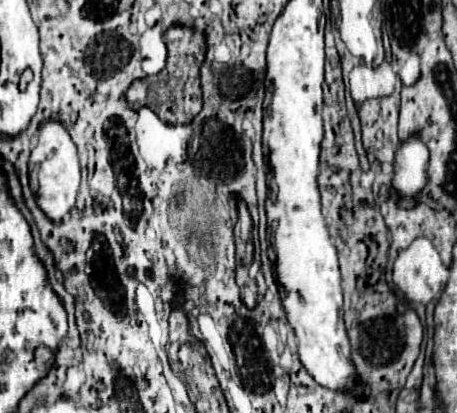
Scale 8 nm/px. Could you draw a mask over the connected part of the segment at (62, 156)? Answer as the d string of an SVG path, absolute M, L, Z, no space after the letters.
M48 121L40 127L38 145L32 149L28 167L30 167L30 173L36 173L38 177L38 189L36 189L38 207L52 223L62 223L62 219L66 219L74 209L78 187L80 187L78 151L62 123Z

